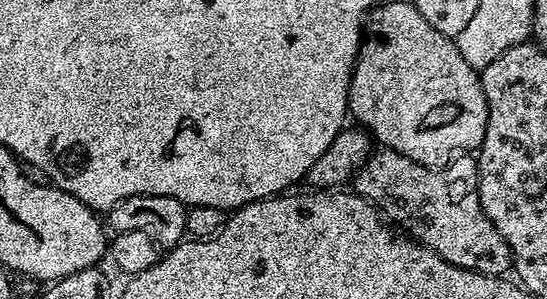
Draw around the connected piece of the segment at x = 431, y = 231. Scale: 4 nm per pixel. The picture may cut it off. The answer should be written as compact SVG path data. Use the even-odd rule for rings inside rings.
M377 149L353 176L351 187L380 209L386 220L394 219L406 227L416 242L451 265L500 276L513 266L507 241L483 213L477 188L477 160L472 154L462 153L444 167L424 167L394 151Z

